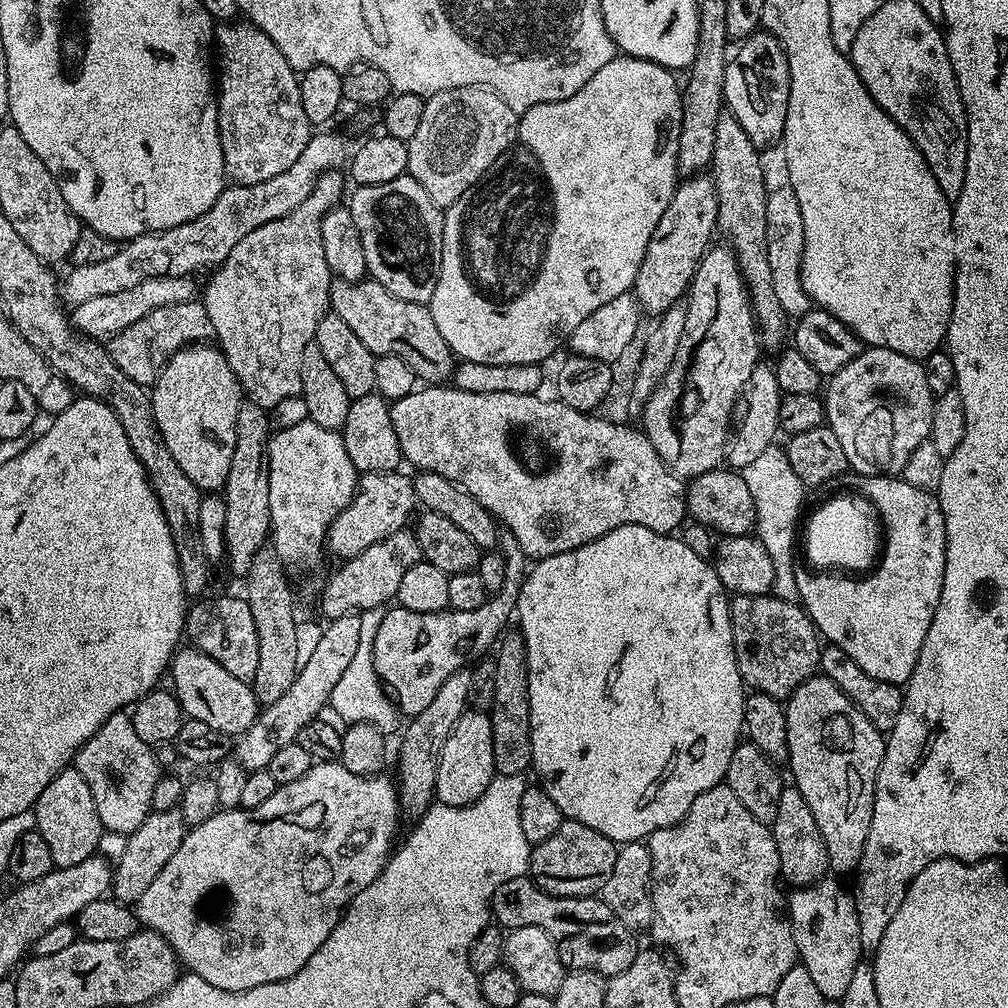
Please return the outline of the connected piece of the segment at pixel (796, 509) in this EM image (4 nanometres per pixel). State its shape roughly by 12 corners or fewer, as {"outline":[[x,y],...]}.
{"outline":[[780,446],[742,475],[755,535],[774,562],[772,592],[795,601],[806,485]]}

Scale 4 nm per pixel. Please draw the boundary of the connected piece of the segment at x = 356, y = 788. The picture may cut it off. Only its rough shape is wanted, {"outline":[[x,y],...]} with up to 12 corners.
{"outline":[[316,762],[189,827],[134,911],[223,992],[298,974],[394,851]]}

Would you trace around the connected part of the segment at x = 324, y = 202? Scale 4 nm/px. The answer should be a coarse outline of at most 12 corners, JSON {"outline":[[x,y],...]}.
{"outline":[[343,171],[258,226],[203,285],[243,395],[302,390],[334,283],[320,219]]}

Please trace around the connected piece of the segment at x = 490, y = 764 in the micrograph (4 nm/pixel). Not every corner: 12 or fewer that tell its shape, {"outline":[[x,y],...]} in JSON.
{"outline":[[466,710],[438,762],[435,799],[472,804],[497,775],[492,717]]}

